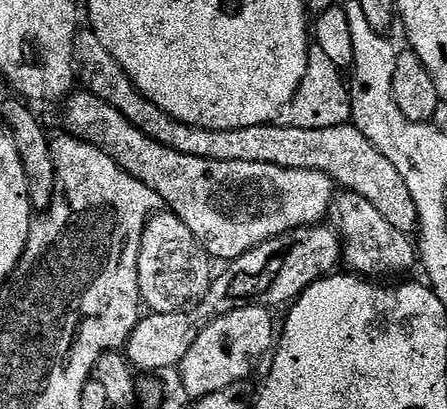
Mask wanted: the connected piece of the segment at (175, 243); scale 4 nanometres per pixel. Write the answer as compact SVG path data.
M170 210L160 211L147 221L141 246L139 247L139 295L142 303L147 304L152 313L158 312L181 312L184 309L191 308L192 305L199 303L199 300L205 298L206 292L210 289L213 281L211 274L212 257L207 255L207 251L197 242L197 238L181 222L181 218L176 216Z

